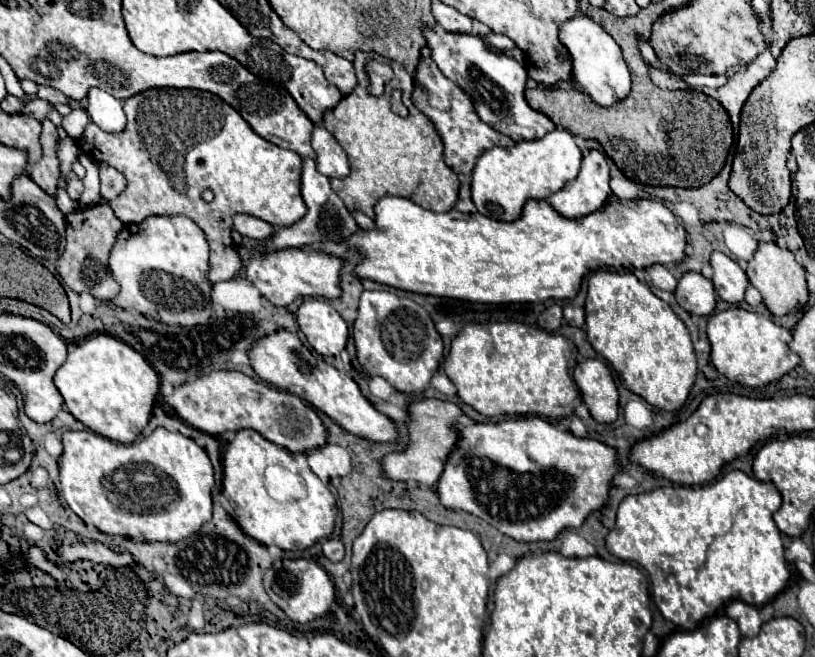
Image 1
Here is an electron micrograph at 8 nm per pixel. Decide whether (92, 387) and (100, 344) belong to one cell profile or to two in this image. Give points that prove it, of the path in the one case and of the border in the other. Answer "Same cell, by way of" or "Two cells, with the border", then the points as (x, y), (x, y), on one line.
Same cell, by way of (99, 366)

